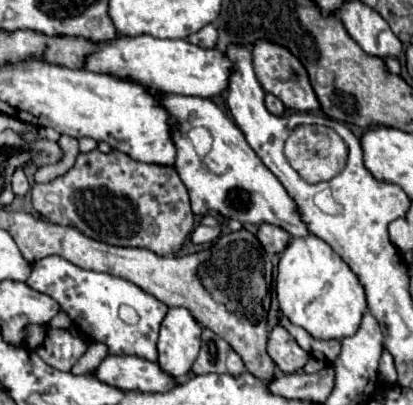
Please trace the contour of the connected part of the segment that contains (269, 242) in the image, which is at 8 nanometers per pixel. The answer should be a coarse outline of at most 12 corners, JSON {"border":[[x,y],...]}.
{"border":[[262,223],[256,237],[266,253],[282,253],[290,235],[276,225]]}

